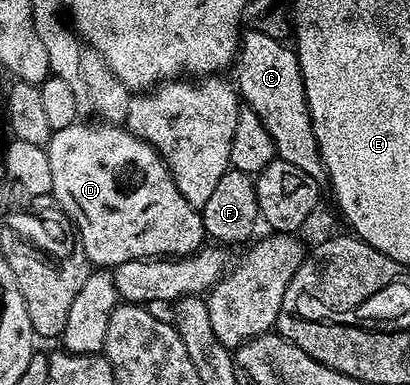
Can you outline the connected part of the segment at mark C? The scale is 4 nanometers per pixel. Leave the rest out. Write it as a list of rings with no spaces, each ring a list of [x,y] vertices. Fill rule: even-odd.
[[[252,28],[246,29],[237,47],[235,89],[244,105],[263,120],[263,128],[267,128],[277,149],[277,158],[295,164],[307,172],[307,176],[321,180],[326,177],[325,165],[311,124],[297,51],[292,45],[285,45],[289,44],[282,39],[263,36],[263,32]]]

